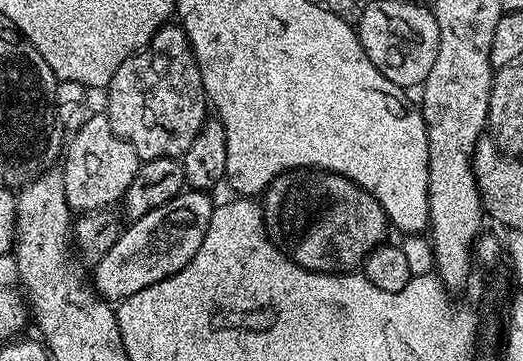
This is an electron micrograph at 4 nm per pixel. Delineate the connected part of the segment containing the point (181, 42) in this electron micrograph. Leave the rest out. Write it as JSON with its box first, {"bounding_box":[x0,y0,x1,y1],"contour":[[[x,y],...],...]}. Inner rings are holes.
{"bounding_box":[106,23,210,161],"contour":[[[178,23],[163,25],[147,45],[138,53],[132,54],[114,71],[114,79],[106,86],[108,109],[106,116],[114,135],[123,137],[134,147],[134,151],[144,161],[158,160],[160,157],[183,158],[184,152],[194,143],[194,137],[204,126],[210,113],[210,102],[204,92],[202,75],[192,53],[192,44],[186,31]]]}

